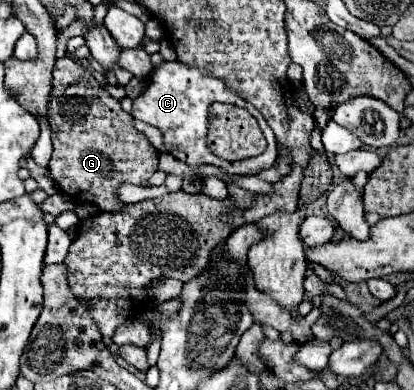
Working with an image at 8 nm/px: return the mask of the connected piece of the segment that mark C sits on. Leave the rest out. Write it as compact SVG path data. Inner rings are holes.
M163 62L159 68L153 70L151 82L147 84L145 92L133 102L133 118L147 122L151 126L157 126L163 132L165 138L165 148L169 154L175 158L187 162L189 166L199 166L199 164L215 164L223 168L227 174L257 174L259 170L271 168L277 162L277 144L275 136L263 118L259 110L251 103L245 102L241 96L233 94L227 90L225 82L213 76L203 74L201 70L193 70L181 62ZM199 82L199 84L197 84ZM211 102L225 102L225 104L235 104L239 107L246 108L249 113L257 120L261 130L265 130L265 140L267 140L267 150L265 154L259 154L255 158L245 158L237 162L229 162L223 158L217 158L207 150L205 136L207 136L207 108Z

